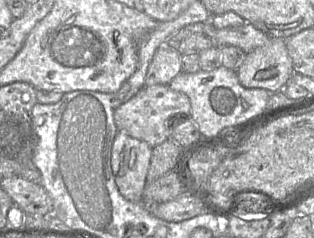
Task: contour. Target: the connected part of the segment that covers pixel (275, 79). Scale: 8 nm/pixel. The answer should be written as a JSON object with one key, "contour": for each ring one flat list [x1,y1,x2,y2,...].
{"contour":[[270,37,264,45,247,53,236,72,243,87,279,91,294,73,286,40]]}

